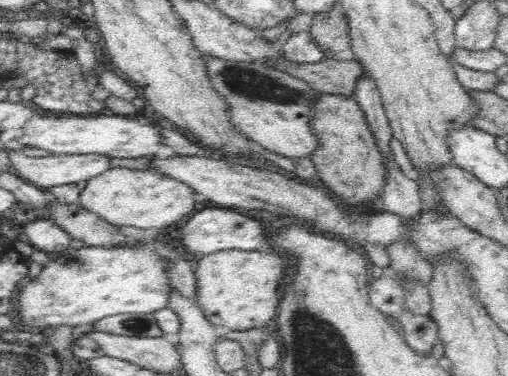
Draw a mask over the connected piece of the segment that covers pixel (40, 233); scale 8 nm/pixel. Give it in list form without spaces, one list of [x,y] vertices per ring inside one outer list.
[[[47,216],[29,221],[25,227],[25,239],[35,249],[49,255],[66,252],[72,240],[64,229],[53,224]]]

